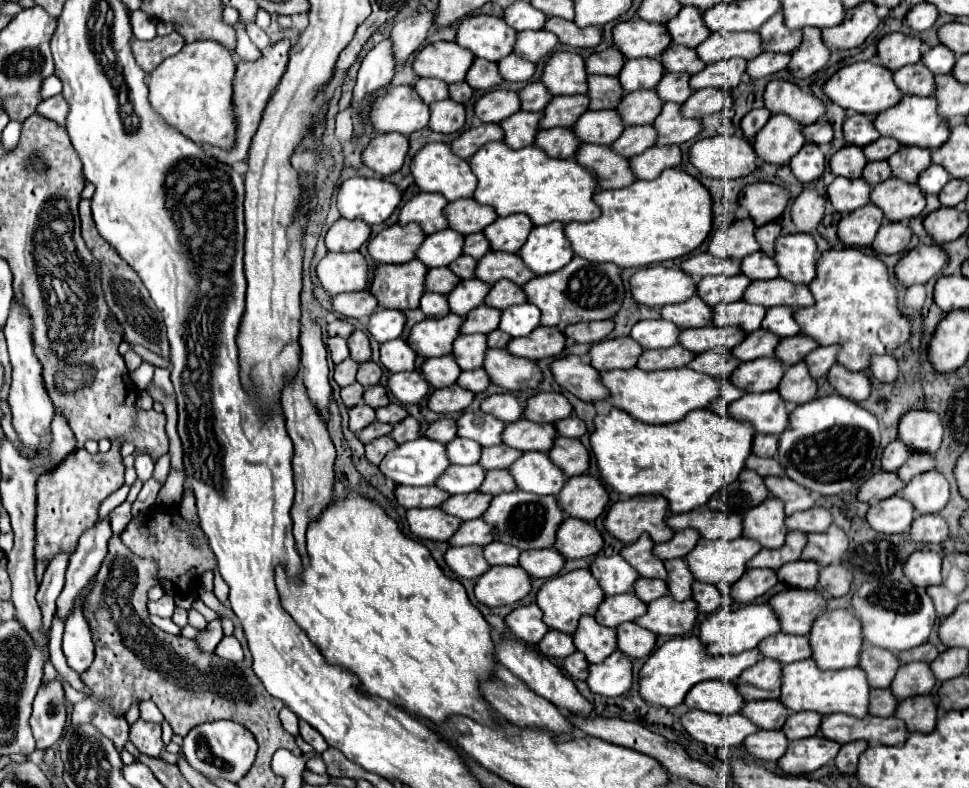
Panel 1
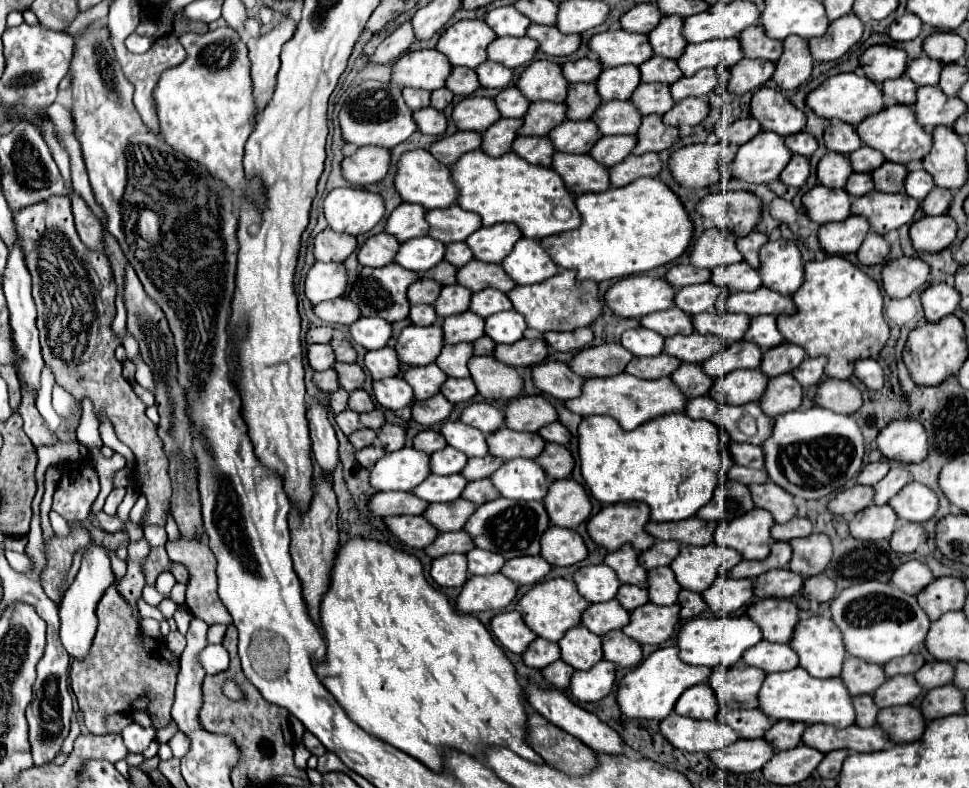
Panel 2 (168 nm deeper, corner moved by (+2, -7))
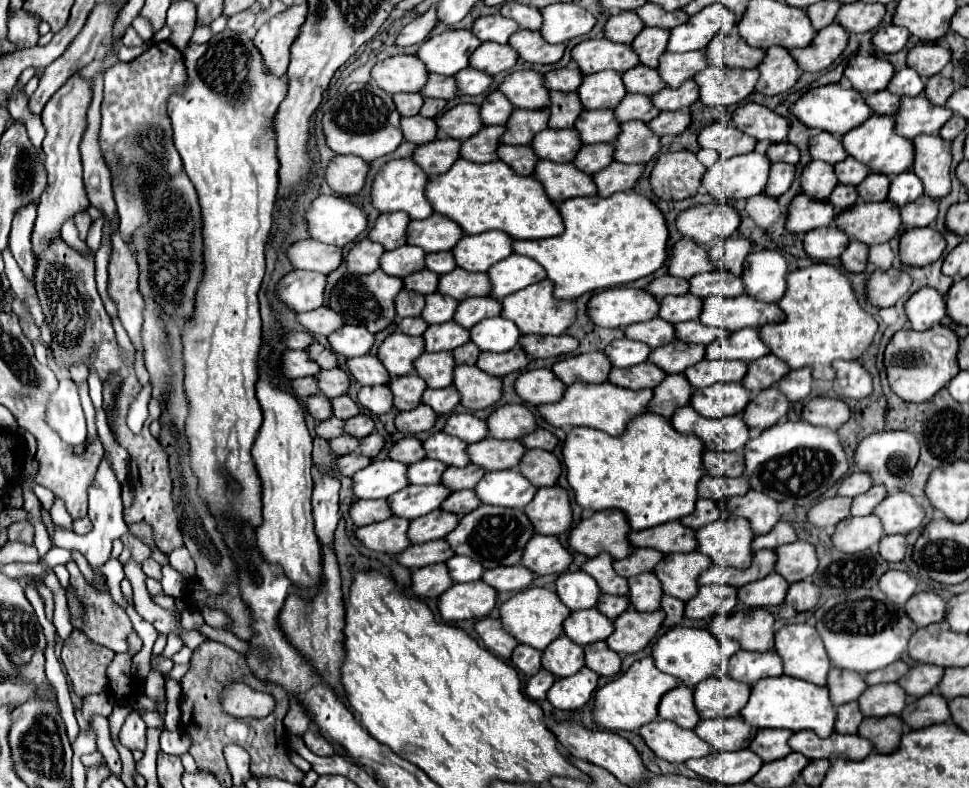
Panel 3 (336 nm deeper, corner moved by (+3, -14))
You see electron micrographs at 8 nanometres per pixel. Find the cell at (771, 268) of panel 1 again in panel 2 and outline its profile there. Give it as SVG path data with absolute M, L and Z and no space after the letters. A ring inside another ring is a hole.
M732 263L724 267L716 267L712 271L710 283L718 287L726 287L730 291L756 291L762 285L760 273L752 269L748 263Z

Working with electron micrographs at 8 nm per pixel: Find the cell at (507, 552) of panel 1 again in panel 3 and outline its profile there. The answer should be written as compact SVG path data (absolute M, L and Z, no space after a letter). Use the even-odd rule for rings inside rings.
M453 556L445 564L455 582L477 582L485 572L485 568L479 562L473 562L473 558L465 558L465 556Z

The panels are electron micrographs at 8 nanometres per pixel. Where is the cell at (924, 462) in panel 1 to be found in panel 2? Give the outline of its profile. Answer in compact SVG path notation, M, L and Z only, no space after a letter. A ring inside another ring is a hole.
M892 467L890 473L878 481L872 489L874 489L874 505L886 505L890 497L894 497L906 483L910 481L910 473L900 469L900 467Z

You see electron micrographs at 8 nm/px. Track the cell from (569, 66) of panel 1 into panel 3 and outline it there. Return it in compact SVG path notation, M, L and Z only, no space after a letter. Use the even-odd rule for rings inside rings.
M537 70L513 72L505 78L499 90L511 100L515 108L541 110L549 106L549 90L545 88L543 74Z

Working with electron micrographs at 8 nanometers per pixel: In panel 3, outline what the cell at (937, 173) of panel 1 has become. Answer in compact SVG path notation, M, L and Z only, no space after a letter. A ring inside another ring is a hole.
M903 172L891 180L889 200L895 202L897 206L905 206L905 204L917 200L921 194L923 194L921 180L913 172Z

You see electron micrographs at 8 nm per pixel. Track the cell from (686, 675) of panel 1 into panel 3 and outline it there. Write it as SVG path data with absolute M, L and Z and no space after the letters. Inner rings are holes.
M643 658L633 662L633 666L623 672L613 682L605 684L595 694L595 722L607 730L637 730L659 718L659 702L661 698L677 688L681 682L671 674L665 674L653 666L653 658Z

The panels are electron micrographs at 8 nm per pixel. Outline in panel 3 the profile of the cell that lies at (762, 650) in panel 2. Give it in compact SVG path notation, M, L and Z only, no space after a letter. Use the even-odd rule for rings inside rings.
M741 649L729 661L728 674L731 678L753 684L761 678L781 676L783 674L783 660L775 650L771 652L745 652Z

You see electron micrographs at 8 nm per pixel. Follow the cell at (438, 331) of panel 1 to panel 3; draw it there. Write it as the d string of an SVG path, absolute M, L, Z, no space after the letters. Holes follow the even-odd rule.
M393 332L379 346L377 358L385 364L389 374L405 376L413 372L413 362L417 360L417 356L421 356L421 352L425 352L423 336Z

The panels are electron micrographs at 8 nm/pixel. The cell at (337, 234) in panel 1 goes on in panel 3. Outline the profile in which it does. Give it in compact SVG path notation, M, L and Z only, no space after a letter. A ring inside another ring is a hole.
M309 238L309 240L301 240L301 242L293 244L287 250L287 256L289 256L293 268L331 274L343 262L343 248L329 246L329 244Z

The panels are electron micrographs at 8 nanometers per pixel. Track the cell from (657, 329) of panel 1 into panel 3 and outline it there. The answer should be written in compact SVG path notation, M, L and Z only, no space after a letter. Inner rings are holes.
M621 338L621 340L613 340L605 352L615 368L629 368L645 362L651 354L651 348L645 346L643 342Z

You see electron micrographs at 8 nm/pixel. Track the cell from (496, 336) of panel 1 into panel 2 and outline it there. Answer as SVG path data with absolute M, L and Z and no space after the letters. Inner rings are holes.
M484 335L484 337L476 339L476 341L472 343L472 347L474 347L474 355L492 355L496 343L492 343L492 339L490 339L488 335Z

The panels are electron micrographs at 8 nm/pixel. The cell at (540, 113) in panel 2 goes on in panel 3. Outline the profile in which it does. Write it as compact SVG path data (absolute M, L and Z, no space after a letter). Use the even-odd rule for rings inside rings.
M513 110L501 144L531 144L533 136L549 128L547 110Z

